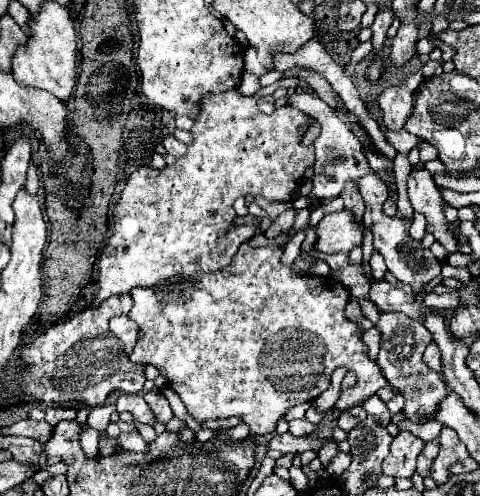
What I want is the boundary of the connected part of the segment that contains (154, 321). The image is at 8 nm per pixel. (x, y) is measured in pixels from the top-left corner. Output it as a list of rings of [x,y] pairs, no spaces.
[[[244,242],[234,254],[234,260],[218,272],[196,274],[156,284],[154,288],[138,286],[130,290],[134,306],[128,318],[136,322],[140,330],[130,362],[148,362],[164,372],[168,378],[166,386],[180,396],[188,414],[200,424],[238,416],[248,424],[250,438],[268,434],[288,408],[318,398],[330,386],[332,372],[340,366],[356,374],[356,384],[340,392],[332,412],[344,412],[350,406],[362,404],[362,400],[376,394],[376,390],[388,386],[376,360],[368,356],[368,348],[360,340],[362,328],[344,316],[350,292],[330,276],[292,274],[288,266],[280,264],[280,256],[280,246],[252,248]]]

